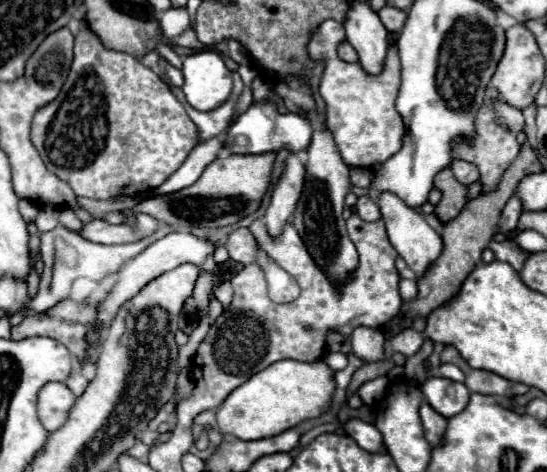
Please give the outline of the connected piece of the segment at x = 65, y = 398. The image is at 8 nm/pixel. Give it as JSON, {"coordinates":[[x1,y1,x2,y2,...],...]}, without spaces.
{"coordinates":[[63,382,45,384,39,392,39,402,37,402,39,418,43,420,43,426,49,432,59,430,67,422,75,402,77,402,75,394]]}

